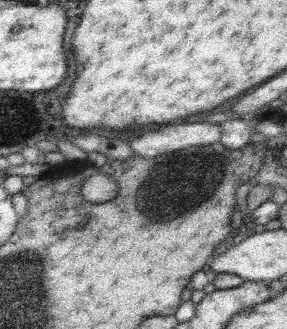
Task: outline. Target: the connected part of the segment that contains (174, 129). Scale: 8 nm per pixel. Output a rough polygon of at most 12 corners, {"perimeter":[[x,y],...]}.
{"perimeter":[[218,123],[143,129],[129,139],[135,156],[155,157],[219,141]]}

